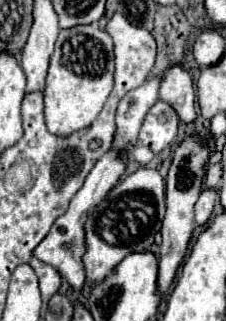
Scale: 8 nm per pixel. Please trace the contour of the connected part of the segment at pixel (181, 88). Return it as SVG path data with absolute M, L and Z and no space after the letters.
M173 63L165 69L159 85L159 97L177 111L181 121L191 123L195 119L193 81L191 75L179 63Z

